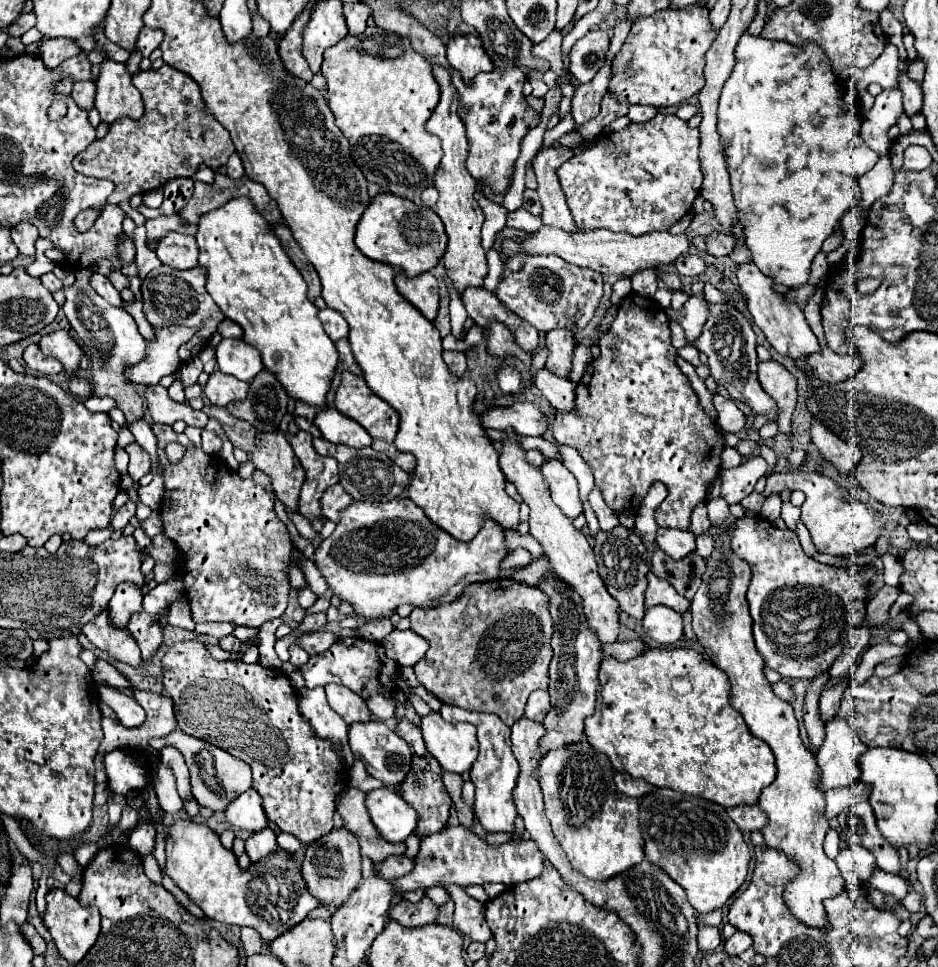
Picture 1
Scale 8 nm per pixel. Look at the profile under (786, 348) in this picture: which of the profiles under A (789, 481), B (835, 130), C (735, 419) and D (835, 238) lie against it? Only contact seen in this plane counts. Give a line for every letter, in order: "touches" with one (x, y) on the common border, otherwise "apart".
A: apart
B: touches (762, 272)
C: apart
D: apart

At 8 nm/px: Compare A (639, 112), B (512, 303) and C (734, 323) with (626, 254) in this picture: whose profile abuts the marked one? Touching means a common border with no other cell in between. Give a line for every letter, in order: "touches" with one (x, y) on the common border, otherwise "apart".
A: apart
B: touches (558, 256)
C: apart

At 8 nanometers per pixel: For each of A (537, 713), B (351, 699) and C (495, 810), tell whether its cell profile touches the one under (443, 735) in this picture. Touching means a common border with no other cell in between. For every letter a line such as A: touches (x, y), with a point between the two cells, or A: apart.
A: apart
B: apart
C: touches (475, 733)

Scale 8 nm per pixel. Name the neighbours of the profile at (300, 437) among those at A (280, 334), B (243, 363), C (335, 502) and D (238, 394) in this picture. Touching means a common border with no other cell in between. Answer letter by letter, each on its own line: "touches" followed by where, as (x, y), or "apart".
A: apart
B: apart
C: touches (323, 494)
D: apart

